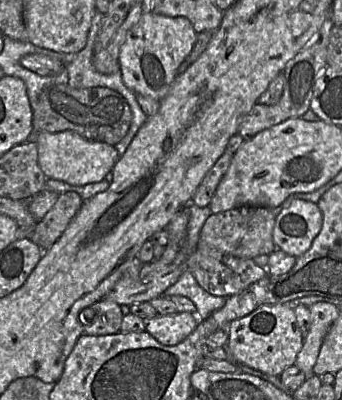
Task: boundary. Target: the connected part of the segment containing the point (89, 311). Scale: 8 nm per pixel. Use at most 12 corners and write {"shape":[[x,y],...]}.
{"shape":[[105,297],[79,314],[83,334],[120,332],[119,304]]}

